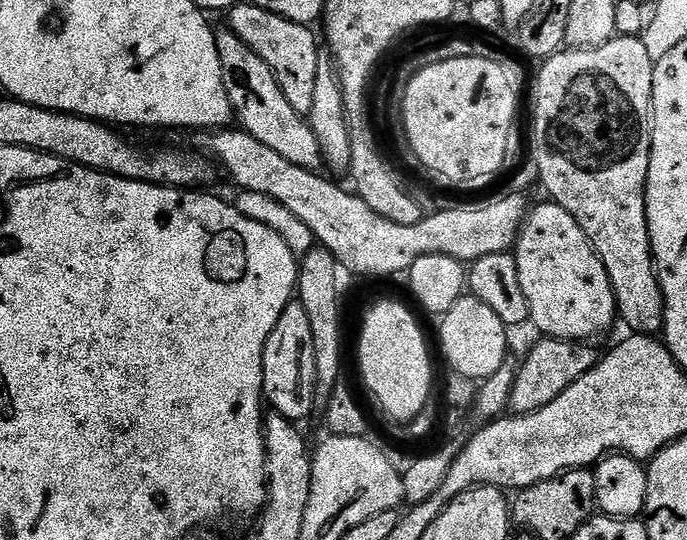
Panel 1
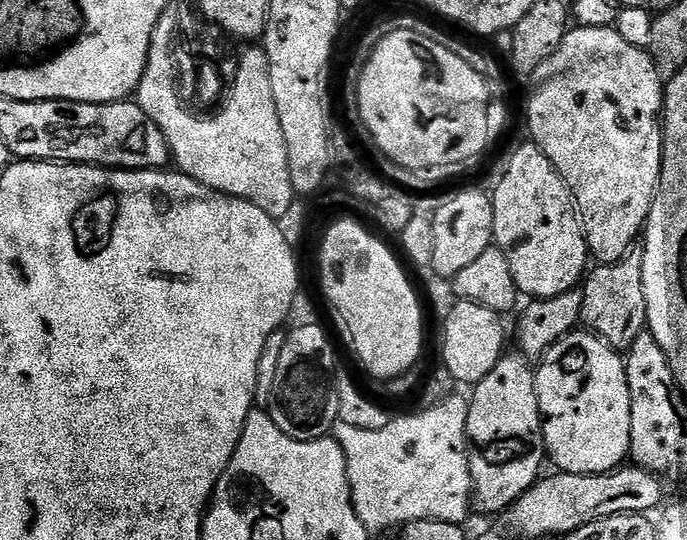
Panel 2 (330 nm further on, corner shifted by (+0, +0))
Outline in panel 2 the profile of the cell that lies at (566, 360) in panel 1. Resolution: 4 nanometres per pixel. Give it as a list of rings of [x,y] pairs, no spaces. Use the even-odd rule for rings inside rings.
[[[633,248],[618,262],[593,267],[582,284],[580,324],[621,354],[634,346],[638,334],[645,332],[648,326],[646,290],[642,282],[643,265],[643,251]]]

